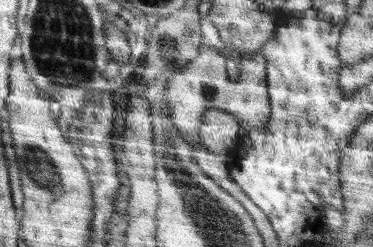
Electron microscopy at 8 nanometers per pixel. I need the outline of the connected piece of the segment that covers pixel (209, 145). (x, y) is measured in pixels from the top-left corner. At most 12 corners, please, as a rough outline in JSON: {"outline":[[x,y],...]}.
{"outline":[[204,112],[201,144],[231,155],[243,138],[238,118]]}

